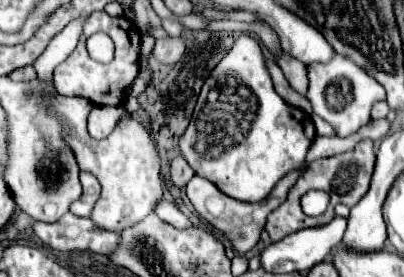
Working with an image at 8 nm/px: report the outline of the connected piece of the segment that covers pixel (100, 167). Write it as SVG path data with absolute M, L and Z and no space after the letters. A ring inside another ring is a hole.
M85 17L81 19L73 19L63 31L59 31L49 47L39 55L39 59L33 63L35 71L37 71L37 79L41 89L35 91L35 97L41 99L41 107L45 109L53 109L63 125L63 137L65 143L69 143L69 147L73 149L73 155L77 157L77 165L81 171L89 171L93 173L99 183L101 183L101 197L97 199L97 205L93 207L93 213L89 215L89 219L99 227L99 229L109 229L115 233L121 233L125 227L139 223L143 217L147 217L155 203L163 197L163 179L159 175L159 155L157 155L157 147L151 139L151 133L147 133L147 129L135 121L129 113L123 113L117 127L113 129L113 133L101 141L95 141L89 137L87 131L87 118L93 103L81 97L65 97L59 93L53 93L49 89L51 85L51 61L65 61L69 57L69 53L75 49L79 35L81 35L81 27L85 23Z

